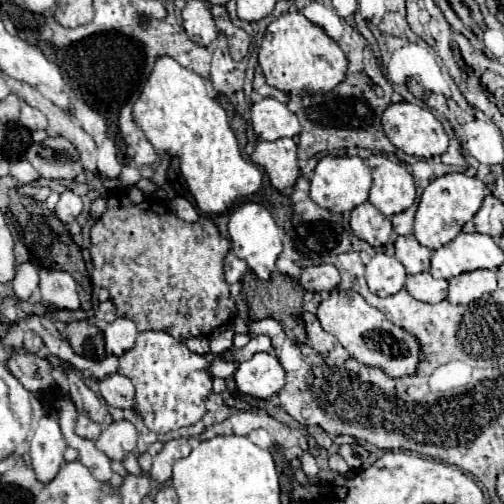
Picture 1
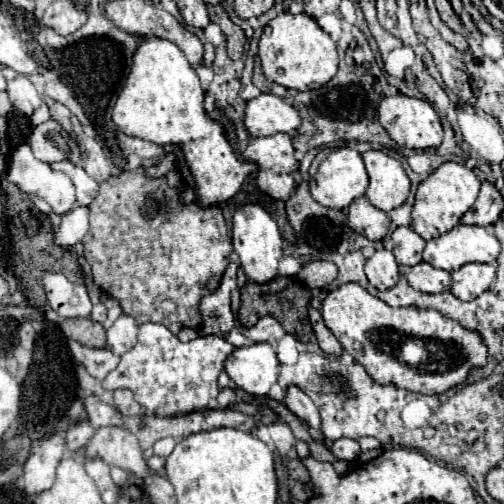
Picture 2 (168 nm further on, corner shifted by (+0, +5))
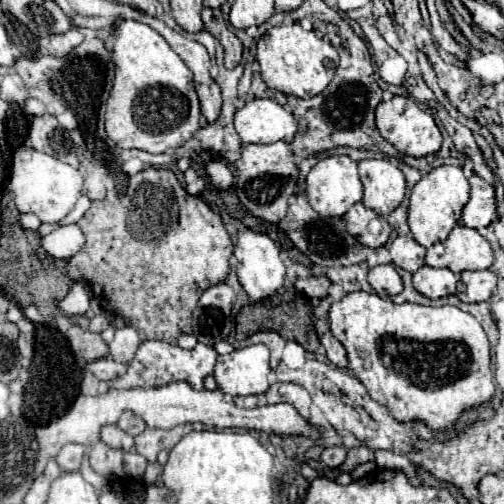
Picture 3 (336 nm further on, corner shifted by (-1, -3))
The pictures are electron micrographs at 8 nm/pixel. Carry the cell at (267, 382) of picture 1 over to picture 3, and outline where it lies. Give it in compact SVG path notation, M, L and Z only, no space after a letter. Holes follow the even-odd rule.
M255 344L219 356L213 376L219 390L233 398L247 394L265 394L271 378L269 348L265 348L265 344Z

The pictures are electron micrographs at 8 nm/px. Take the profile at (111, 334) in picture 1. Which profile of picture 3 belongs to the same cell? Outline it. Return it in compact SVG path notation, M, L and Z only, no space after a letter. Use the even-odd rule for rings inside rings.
M125 326L125 328L117 328L117 330L115 330L115 338L113 338L113 342L109 344L109 350L111 350L113 360L127 364L127 362L133 360L133 356L135 356L135 352L137 352L139 344L141 344L141 340L139 340L137 330Z

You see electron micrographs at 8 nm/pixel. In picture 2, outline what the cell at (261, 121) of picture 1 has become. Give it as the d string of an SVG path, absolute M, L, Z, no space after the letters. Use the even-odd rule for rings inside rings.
M266 92L248 100L244 124L250 136L274 136L278 132L294 134L300 128L300 116L284 98Z

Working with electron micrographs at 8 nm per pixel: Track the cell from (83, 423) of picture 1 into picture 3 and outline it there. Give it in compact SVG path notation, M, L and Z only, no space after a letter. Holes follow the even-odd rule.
M67 444L61 448L61 452L57 454L57 464L63 472L77 472L79 466L81 466L81 460L83 460L83 454L85 454L85 446L81 444Z

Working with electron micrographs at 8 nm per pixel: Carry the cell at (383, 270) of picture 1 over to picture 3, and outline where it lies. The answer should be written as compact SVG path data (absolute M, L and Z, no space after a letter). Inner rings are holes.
M381 264L369 270L369 284L381 298L391 298L403 290L401 276L393 264Z

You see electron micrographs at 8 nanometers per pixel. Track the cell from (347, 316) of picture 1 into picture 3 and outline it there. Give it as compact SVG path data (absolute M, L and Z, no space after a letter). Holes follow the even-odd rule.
M351 292L331 304L329 324L333 336L345 346L355 376L363 382L371 398L383 404L397 422L425 422L431 430L451 432L465 410L479 408L495 394L487 334L469 312L457 306L395 304L377 294Z

